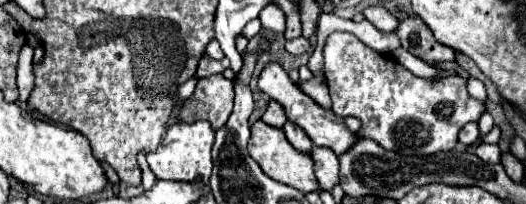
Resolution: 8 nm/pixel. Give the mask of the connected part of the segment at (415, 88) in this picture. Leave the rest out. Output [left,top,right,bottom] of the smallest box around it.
[323,32,485,156]

